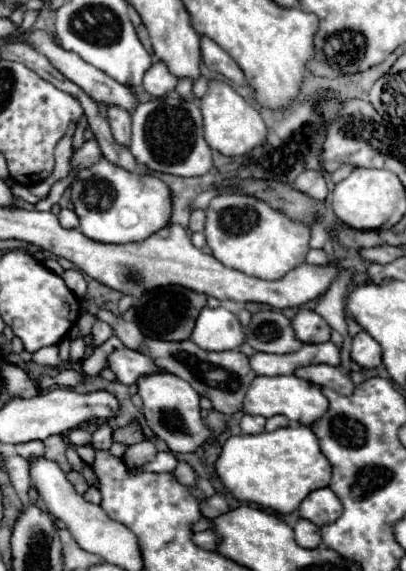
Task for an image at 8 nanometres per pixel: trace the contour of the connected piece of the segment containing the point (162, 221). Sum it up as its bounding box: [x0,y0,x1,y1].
[71,156,171,242]

